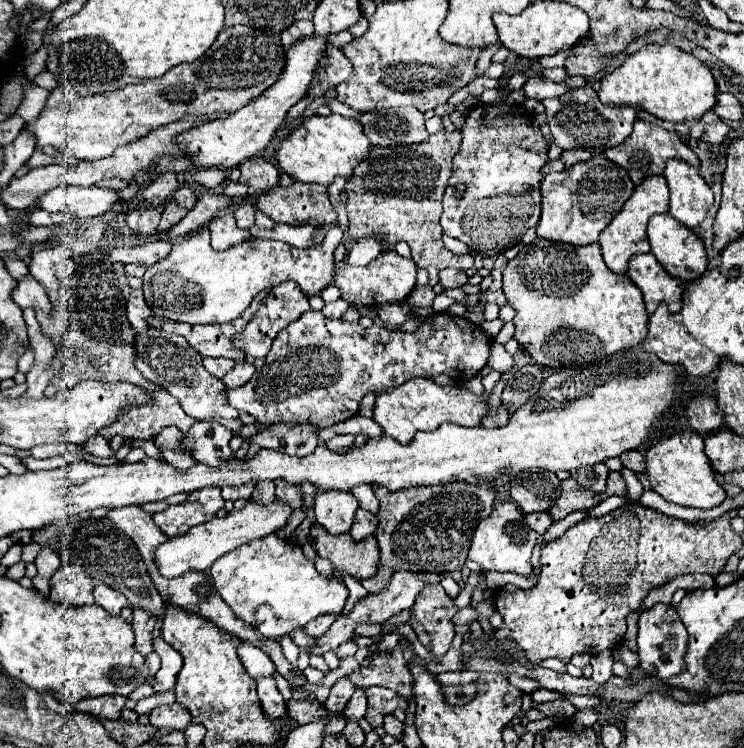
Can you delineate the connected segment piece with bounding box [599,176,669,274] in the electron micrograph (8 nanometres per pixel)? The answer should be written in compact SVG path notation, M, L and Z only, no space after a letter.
M649 176L647 180L643 180L635 188L635 192L627 200L627 204L623 206L623 210L619 212L619 216L615 216L615 220L611 220L611 224L603 230L603 236L599 236L599 246L603 250L605 264L613 272L625 274L631 256L649 252L649 242L647 242L647 236L645 236L645 228L647 228L649 218L653 214L665 214L667 210L669 210L669 188L667 188L667 180L663 176Z

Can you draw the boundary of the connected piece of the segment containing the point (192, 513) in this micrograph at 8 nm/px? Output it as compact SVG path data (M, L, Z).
M203 488L189 494L185 504L169 506L167 510L153 512L151 516L167 536L183 536L189 532L189 528L215 518L215 512L223 508L223 504L225 500L221 496L221 490Z

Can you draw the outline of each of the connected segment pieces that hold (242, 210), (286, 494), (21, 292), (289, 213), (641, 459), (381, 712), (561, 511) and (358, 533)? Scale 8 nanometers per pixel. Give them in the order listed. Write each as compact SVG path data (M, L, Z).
M245 202L241 204L237 210L235 210L235 220L237 220L237 226L239 228L251 228L253 222L255 222L255 206L251 202Z
M277 480L275 484L277 484L277 500L283 500L293 510L295 508L301 508L301 492L299 492L299 486L283 484L283 480Z
M27 276L25 280L19 280L15 292L13 292L13 300L19 308L31 308L31 310L41 310L45 314L55 312L55 304L49 300L45 288L35 282L31 276Z
M295 182L293 186L275 186L263 194L257 196L257 208L269 216L273 222L281 222L281 224L333 224L337 220L337 214L329 202L327 196L327 186L323 184L303 184L303 182Z
M629 450L623 452L623 456L619 456L623 466L633 470L633 472L645 472L645 452L641 450Z
M380 686L366 688L365 695L368 703L365 720L367 720L373 728L383 726L383 718L385 718L387 714L393 714L397 708L407 710L407 706L409 706L405 698L397 696L393 690Z
M567 478L561 482L561 498L555 502L555 508L551 508L551 518L563 520L567 514L577 512L577 510L589 510L593 508L597 502L601 502L601 494L595 494L591 490L581 490L581 486L577 486L577 482L573 478Z
M359 508L355 512L355 520L349 528L349 534L353 536L353 540L359 542L359 540L365 540L367 536L371 536L375 532L375 528L377 528L377 518L371 512Z

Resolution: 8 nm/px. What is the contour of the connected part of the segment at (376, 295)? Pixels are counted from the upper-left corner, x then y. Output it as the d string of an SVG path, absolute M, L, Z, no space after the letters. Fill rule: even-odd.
M385 252L379 254L377 260L373 260L367 266L349 266L341 264L335 274L335 286L341 290L341 298L353 306L377 306L385 302L401 302L405 300L411 290L415 288L415 274L417 264L411 258L401 258L397 252Z

